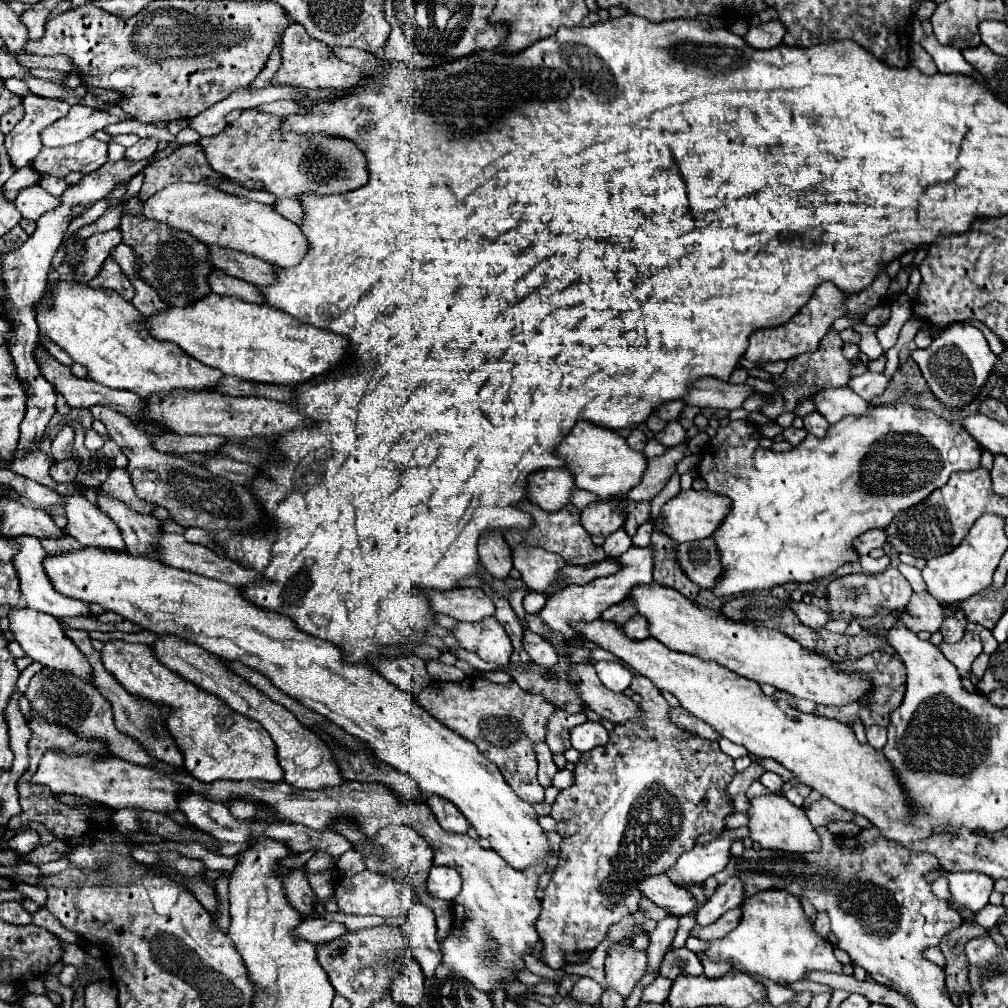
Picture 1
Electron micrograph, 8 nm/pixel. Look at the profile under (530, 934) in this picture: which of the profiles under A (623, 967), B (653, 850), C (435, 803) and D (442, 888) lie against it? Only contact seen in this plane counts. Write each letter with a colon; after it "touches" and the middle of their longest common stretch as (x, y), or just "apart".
A: apart
B: touches (537, 920)
C: touches (443, 828)
D: touches (455, 871)

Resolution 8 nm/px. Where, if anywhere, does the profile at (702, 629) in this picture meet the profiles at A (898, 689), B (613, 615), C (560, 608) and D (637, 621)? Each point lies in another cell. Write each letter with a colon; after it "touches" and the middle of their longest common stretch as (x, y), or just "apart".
A: touches (859, 698)
B: touches (634, 604)
C: touches (639, 585)
D: touches (647, 622)

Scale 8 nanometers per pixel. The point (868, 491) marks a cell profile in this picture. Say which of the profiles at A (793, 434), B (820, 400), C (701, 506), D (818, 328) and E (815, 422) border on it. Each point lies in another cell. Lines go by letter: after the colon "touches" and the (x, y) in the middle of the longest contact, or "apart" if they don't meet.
A: touches (800, 441)
B: touches (850, 415)
C: touches (728, 509)
D: apart
E: touches (816, 435)

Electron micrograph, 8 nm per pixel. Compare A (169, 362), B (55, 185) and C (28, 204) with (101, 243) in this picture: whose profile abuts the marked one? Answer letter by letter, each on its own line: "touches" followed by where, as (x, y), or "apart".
A: touches (80, 283)
B: apart
C: apart

